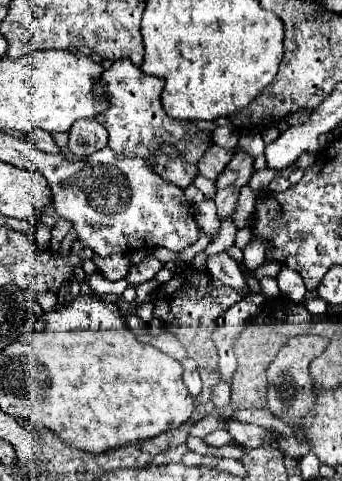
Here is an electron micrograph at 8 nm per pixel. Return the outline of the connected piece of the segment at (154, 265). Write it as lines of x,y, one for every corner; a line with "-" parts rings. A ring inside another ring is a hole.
143,258
139,264
133,264
127,274
127,282
133,286
139,286
147,280
153,280
155,274
163,268
163,264
157,258

